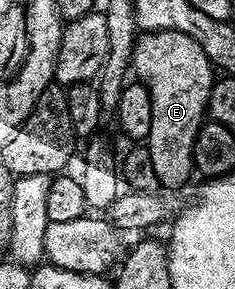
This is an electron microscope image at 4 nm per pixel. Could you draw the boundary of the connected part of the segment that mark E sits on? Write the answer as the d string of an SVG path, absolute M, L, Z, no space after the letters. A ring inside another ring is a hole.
M178 32L144 33L133 48L131 68L135 76L137 72L136 79L145 84L151 94L151 130L147 137L147 147L151 154L151 166L155 166L158 185L165 190L181 190L177 188L183 187L188 182L189 175L194 175L195 172L193 147L207 116L206 108L215 81L215 69L209 63L207 54L203 54L203 46L199 46L199 42Z

